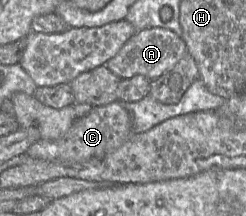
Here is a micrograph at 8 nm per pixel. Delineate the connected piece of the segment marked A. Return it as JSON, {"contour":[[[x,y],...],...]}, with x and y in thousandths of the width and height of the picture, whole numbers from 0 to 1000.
{"contour":[[[634,125],[557,144],[423,306],[492,366],[577,347],[618,375],[695,324],[756,245],[756,204],[732,167]]]}

